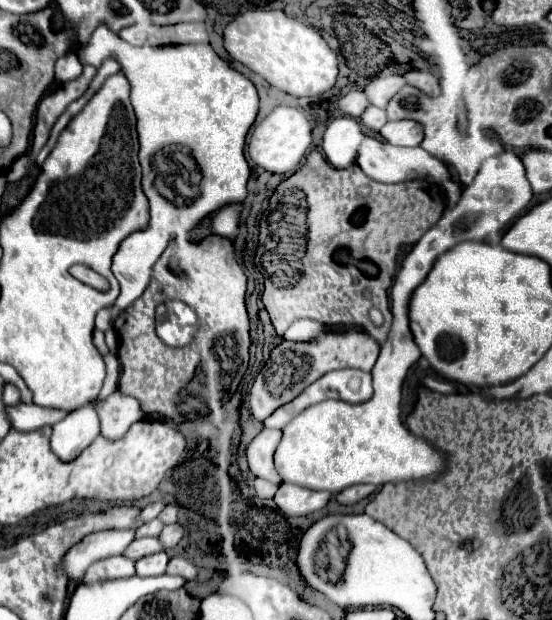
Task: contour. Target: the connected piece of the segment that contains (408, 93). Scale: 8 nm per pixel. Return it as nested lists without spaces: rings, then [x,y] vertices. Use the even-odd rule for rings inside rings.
[[[409,70],[409,72],[403,74],[403,78],[405,78],[405,82],[409,86],[403,86],[389,100],[389,104],[387,104],[387,118],[389,120],[409,118],[409,120],[415,120],[415,122],[423,124],[425,138],[421,142],[421,148],[427,150],[429,154],[435,154],[435,158],[451,164],[455,168],[459,180],[465,186],[471,184],[473,178],[475,178],[475,174],[477,174],[477,170],[479,170],[479,166],[483,164],[483,160],[487,160],[489,156],[497,156],[497,154],[503,152],[501,144],[495,138],[487,138],[487,136],[483,136],[479,132],[467,134],[467,132],[461,132],[459,130],[459,124],[457,124],[457,104],[455,102],[449,102],[443,96],[439,96],[441,94],[439,80],[433,74],[419,72],[419,70]],[[431,96],[437,96],[437,98],[431,98]]]

